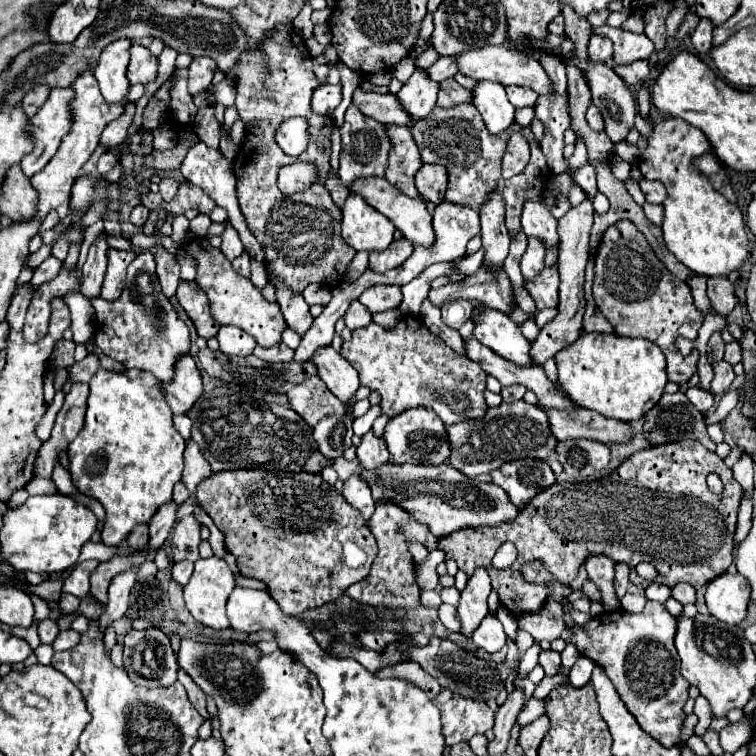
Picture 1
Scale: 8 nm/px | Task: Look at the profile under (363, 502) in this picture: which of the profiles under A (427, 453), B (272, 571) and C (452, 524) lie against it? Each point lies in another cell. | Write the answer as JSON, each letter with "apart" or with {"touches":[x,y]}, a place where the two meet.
{"A":"apart","B":{"touches":[354,507]},"C":{"touches":[368,486]}}

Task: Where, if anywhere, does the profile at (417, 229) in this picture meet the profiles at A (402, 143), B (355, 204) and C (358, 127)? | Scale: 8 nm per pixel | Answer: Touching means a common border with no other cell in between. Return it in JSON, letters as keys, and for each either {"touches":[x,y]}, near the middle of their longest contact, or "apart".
{"A":{"touches":[400,190]},"B":{"touches":[375,209]},"C":{"touches":[364,177]}}

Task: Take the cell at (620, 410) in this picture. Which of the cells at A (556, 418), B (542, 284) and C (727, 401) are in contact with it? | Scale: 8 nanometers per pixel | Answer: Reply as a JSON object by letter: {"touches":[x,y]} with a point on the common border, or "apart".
{"A":{"touches":[602,415]},"B":"apart","C":"apart"}

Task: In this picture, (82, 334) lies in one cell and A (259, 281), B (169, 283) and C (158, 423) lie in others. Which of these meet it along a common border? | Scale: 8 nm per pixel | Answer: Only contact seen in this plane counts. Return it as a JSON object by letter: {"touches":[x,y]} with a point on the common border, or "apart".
{"A":"apart","B":"apart","C":"apart"}

